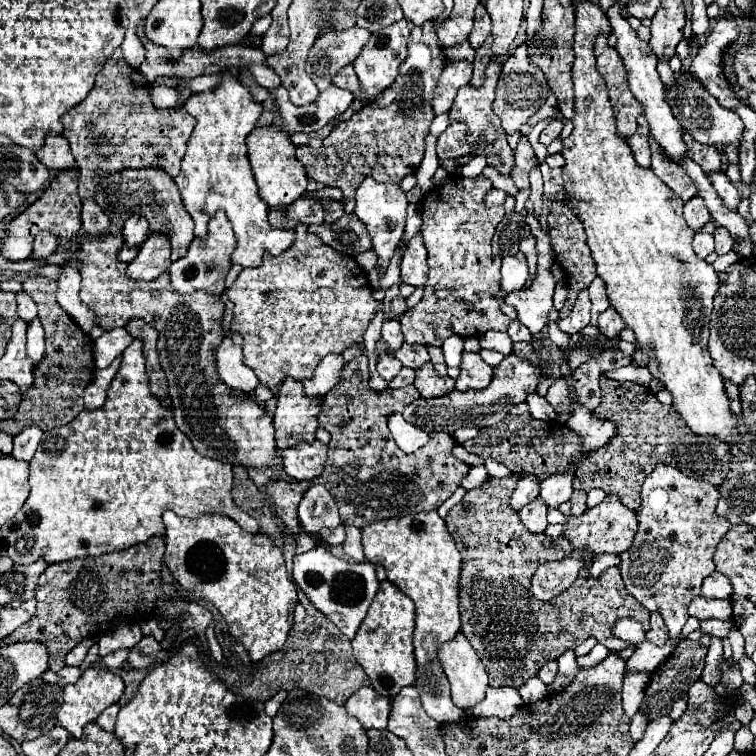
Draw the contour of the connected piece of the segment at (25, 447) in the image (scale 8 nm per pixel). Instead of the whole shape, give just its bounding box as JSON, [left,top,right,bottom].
[12,425,42,461]

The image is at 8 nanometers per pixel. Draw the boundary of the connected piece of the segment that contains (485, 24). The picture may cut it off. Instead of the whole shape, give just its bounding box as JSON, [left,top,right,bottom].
[468,5,490,49]

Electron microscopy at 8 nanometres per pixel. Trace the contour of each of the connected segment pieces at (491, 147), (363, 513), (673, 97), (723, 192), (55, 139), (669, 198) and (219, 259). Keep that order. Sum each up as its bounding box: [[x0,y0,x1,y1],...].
[[448,61,514,175],[316,357,468,529],[666,41,744,149],[708,171,740,209],[36,133,76,169],[562,1,740,447],[170,211,236,295]]

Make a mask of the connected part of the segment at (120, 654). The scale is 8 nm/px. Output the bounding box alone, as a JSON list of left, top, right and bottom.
[102,649,130,669]

